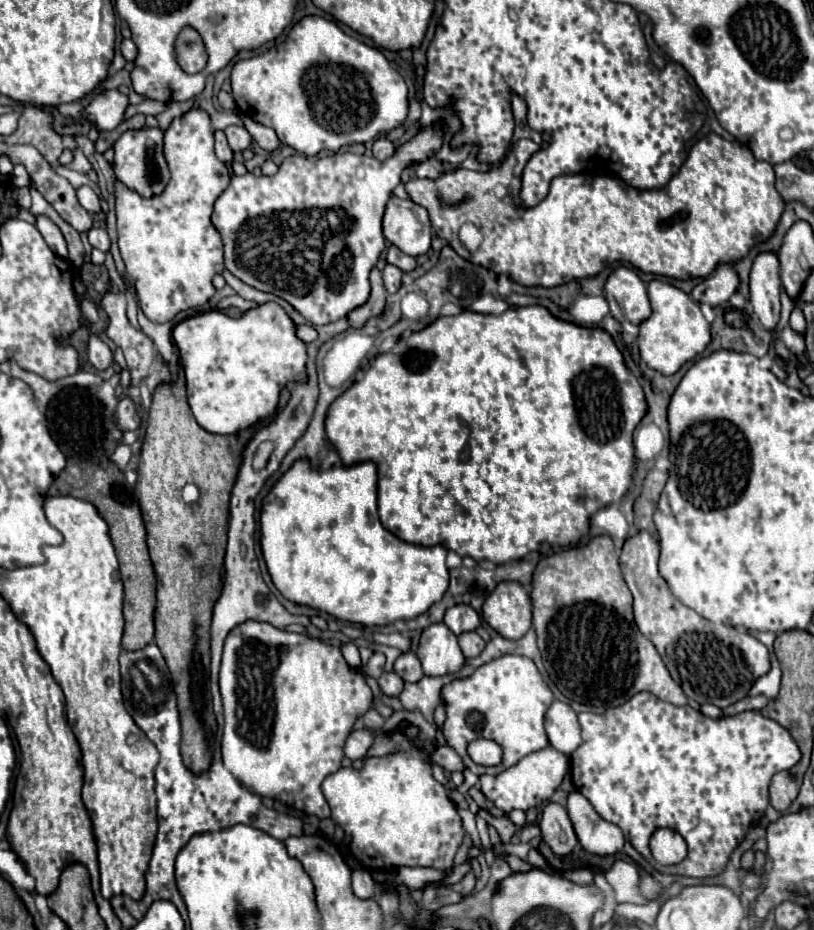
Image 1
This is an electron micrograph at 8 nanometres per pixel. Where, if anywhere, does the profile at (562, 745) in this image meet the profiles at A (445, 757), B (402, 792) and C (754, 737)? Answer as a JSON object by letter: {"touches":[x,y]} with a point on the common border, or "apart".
{"A":"apart","B":"apart","C":{"touches":[580,735]}}

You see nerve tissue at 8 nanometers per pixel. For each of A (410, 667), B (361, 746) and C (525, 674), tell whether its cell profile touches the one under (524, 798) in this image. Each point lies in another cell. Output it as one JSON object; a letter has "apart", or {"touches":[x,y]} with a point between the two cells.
{"A":"apart","B":"apart","C":{"touches":[515,763]}}

